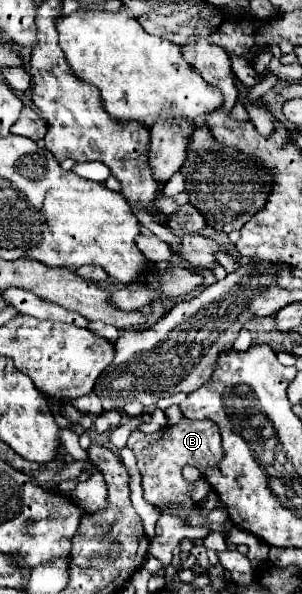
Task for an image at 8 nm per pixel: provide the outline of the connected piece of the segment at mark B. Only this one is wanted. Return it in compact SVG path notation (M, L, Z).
M183 419L181 423L155 431L151 435L133 433L127 441L127 447L137 457L137 465L139 465L141 477L143 477L145 499L159 509L163 509L163 507L191 509L197 503L201 503L201 499L205 499L205 495L211 491L209 483L203 479L189 483L181 475L181 469L185 465L193 465L197 469L207 469L209 465L215 465L217 461L221 461L221 455L223 455L219 427L213 421L191 421L191 419Z

